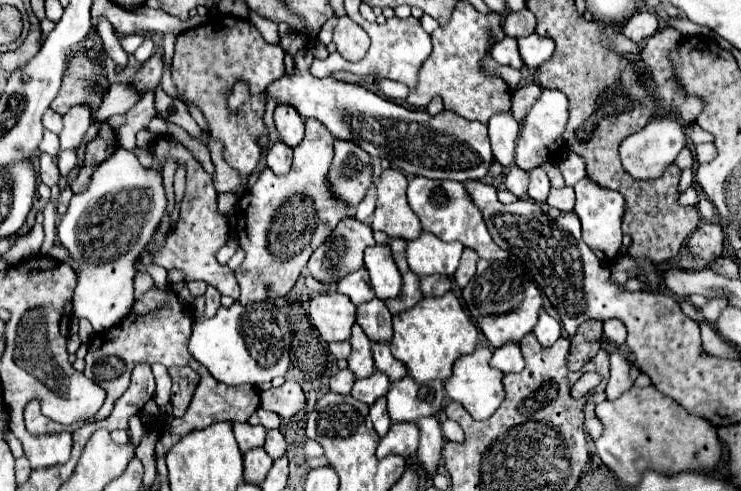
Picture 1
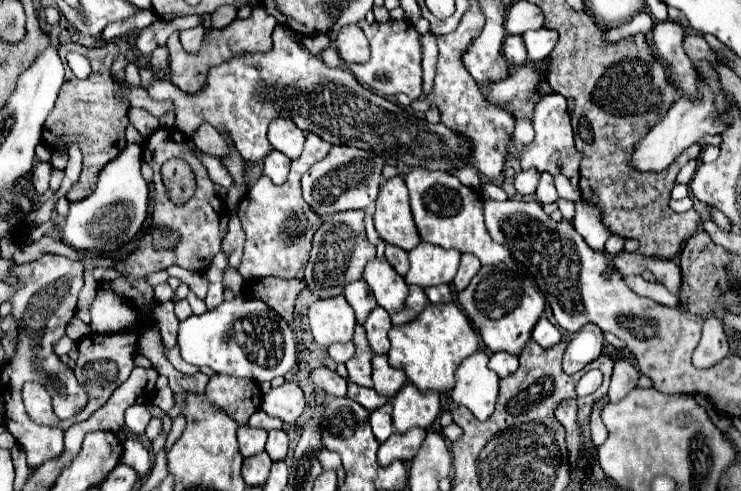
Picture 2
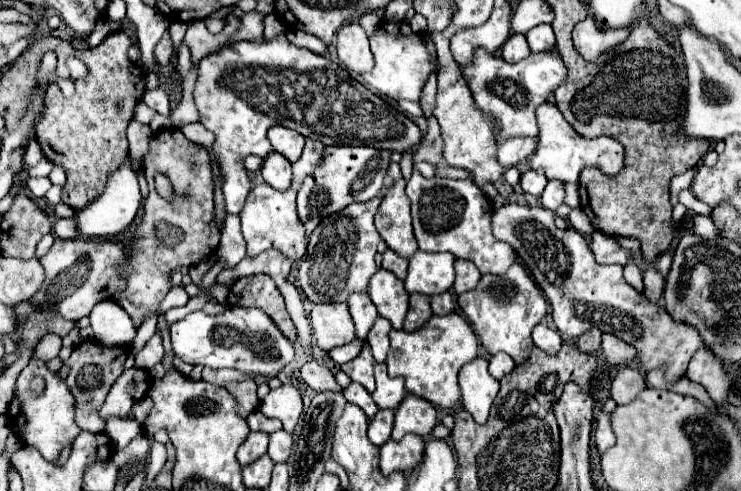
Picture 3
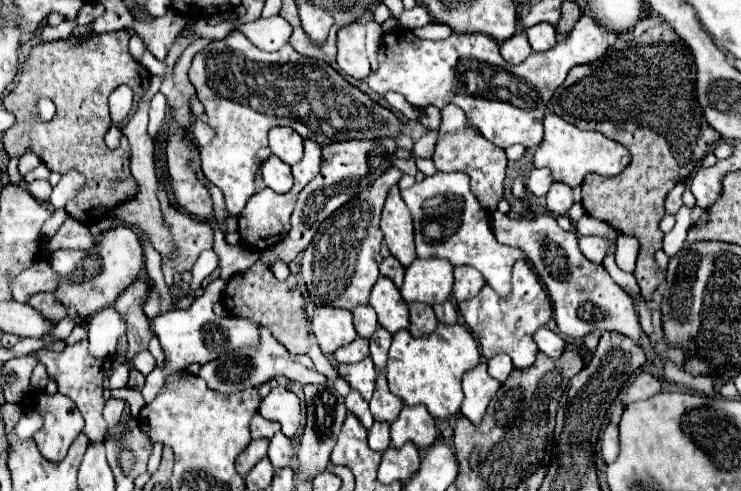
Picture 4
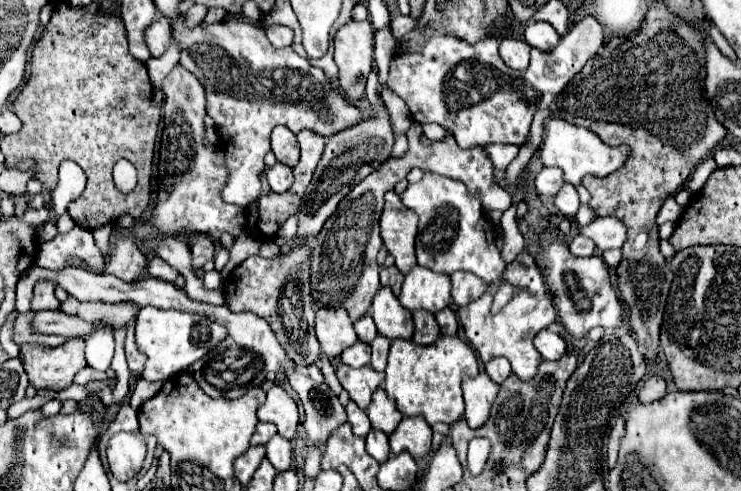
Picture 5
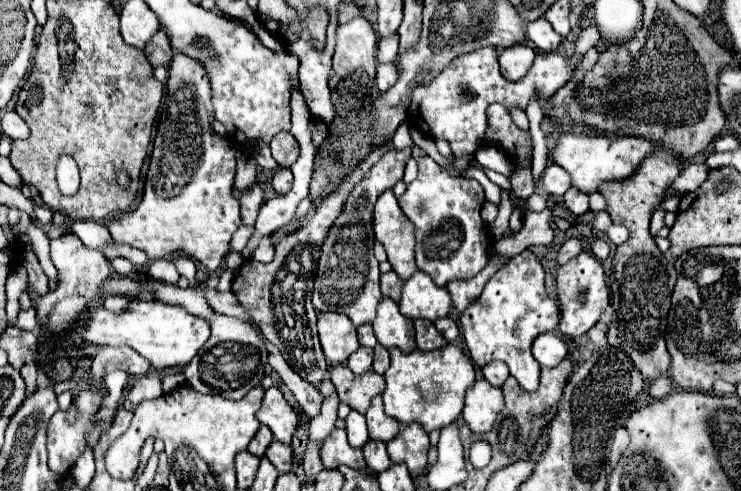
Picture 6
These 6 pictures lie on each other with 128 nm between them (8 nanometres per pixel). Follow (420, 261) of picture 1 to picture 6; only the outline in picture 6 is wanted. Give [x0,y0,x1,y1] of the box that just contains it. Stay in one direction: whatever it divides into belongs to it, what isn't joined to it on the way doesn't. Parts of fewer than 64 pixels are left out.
[400,272,450,320]

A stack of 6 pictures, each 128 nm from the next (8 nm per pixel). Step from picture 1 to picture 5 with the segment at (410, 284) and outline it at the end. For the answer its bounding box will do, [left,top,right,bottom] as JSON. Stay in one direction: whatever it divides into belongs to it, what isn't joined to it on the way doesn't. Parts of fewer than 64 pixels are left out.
[412,310,440,346]

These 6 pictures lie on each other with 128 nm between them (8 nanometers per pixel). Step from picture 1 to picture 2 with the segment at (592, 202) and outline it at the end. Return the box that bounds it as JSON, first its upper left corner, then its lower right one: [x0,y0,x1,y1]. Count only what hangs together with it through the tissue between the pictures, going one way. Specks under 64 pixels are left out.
[574,200,612,252]

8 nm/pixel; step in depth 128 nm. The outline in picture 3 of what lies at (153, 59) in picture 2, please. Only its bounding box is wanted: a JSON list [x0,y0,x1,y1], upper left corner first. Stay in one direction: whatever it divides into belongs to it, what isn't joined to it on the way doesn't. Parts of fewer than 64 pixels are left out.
[154,30,172,66]

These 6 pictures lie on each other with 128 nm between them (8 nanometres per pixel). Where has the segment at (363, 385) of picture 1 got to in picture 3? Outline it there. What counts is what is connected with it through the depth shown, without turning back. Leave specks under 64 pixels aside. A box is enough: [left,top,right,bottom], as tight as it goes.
[344,382,378,418]

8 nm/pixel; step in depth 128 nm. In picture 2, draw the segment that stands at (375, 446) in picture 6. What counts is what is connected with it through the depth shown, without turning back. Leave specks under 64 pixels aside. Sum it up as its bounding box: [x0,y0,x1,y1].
[370,404,394,442]

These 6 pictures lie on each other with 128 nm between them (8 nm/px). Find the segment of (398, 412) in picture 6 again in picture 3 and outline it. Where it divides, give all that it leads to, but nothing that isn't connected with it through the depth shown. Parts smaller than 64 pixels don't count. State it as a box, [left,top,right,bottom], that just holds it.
[386,312,478,408]

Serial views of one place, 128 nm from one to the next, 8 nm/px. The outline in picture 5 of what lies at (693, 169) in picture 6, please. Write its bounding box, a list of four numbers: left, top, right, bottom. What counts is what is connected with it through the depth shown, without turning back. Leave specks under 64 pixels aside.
[690,156,718,192]

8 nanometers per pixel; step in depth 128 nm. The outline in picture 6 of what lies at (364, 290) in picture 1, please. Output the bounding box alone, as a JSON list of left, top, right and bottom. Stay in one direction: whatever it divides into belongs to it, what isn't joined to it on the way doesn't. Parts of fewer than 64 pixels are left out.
[358,324,378,348]

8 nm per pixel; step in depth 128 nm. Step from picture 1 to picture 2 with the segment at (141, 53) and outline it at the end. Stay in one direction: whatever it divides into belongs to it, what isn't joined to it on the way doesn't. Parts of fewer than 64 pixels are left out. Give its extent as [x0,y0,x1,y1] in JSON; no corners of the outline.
[135,28,158,54]

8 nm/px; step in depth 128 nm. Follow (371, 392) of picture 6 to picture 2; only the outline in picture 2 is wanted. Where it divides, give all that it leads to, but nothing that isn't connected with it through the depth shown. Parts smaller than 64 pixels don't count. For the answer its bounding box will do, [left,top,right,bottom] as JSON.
[346,324,372,386]

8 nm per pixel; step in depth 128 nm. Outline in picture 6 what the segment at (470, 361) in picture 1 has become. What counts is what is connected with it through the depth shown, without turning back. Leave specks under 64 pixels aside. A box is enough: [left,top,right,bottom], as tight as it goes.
[462,378,504,434]

